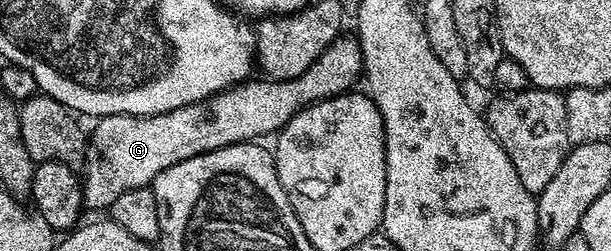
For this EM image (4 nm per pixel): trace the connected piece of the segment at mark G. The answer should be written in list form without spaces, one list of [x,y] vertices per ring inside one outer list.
[[[339,38],[304,70],[302,76],[295,80],[262,80],[247,79],[233,88],[225,88],[224,91],[216,93],[215,96],[204,98],[200,102],[192,102],[188,106],[180,106],[176,110],[168,110],[164,114],[155,116],[103,116],[97,121],[98,124],[89,133],[86,154],[86,164],[80,176],[82,186],[82,202],[87,209],[102,208],[109,210],[112,202],[120,198],[128,190],[137,188],[148,188],[153,185],[154,180],[168,166],[176,166],[176,162],[184,162],[188,158],[196,158],[196,154],[208,154],[212,150],[220,150],[224,146],[233,144],[244,144],[257,141],[258,136],[277,134],[282,127],[295,116],[300,109],[307,108],[310,104],[316,104],[319,100],[327,100],[333,96],[341,96],[342,93],[351,91],[354,84],[363,75],[362,47],[357,39]]]

